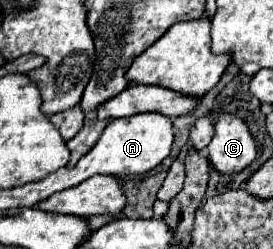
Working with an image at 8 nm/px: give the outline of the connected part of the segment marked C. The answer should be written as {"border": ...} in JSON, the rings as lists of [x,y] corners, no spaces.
{"border":[[[221,114],[215,122],[215,136],[207,146],[207,158],[221,174],[243,172],[257,158],[257,144],[245,122]]]}

